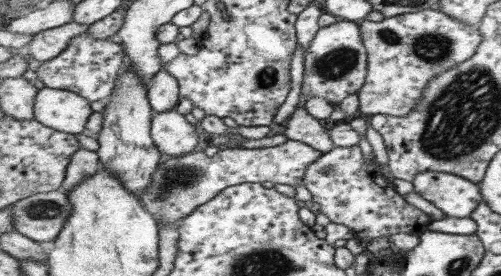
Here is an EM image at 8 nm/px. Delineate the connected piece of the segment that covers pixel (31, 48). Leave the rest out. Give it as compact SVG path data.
M69 23L59 28L45 30L32 38L26 50L38 61L54 60L68 48L74 37L88 32L88 29L90 29L88 24Z

